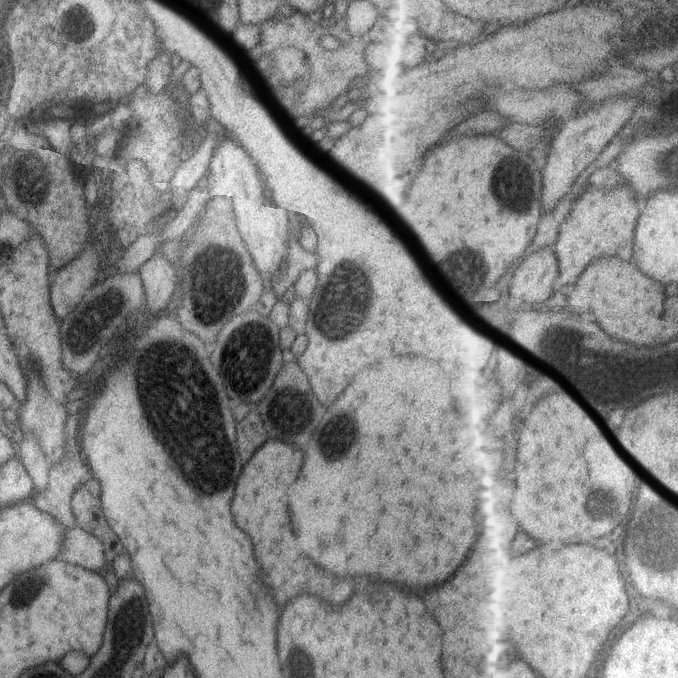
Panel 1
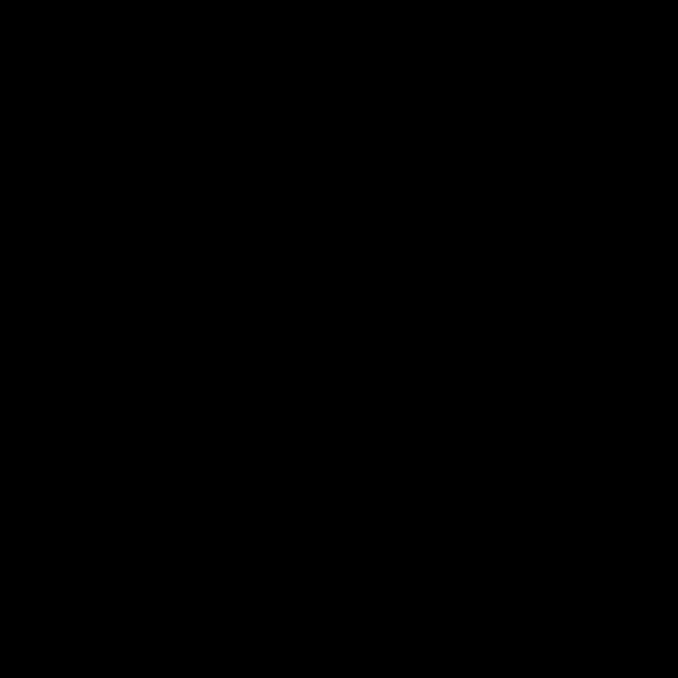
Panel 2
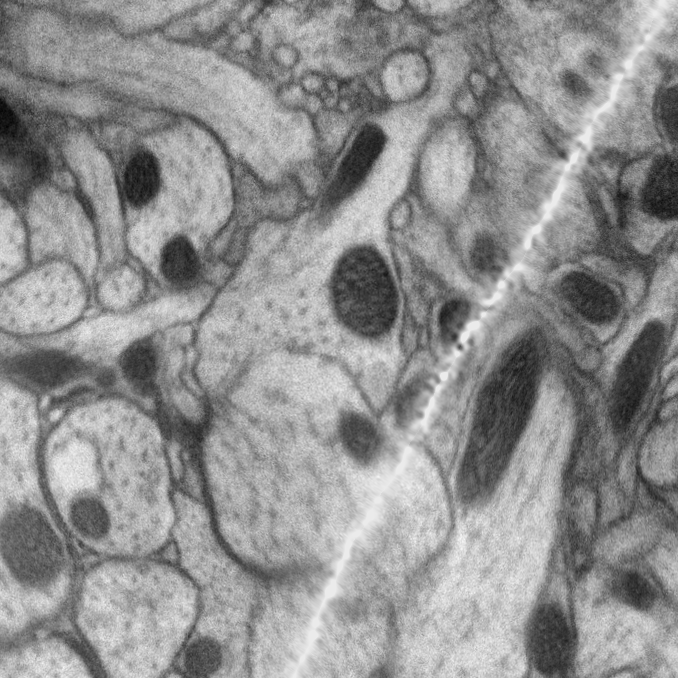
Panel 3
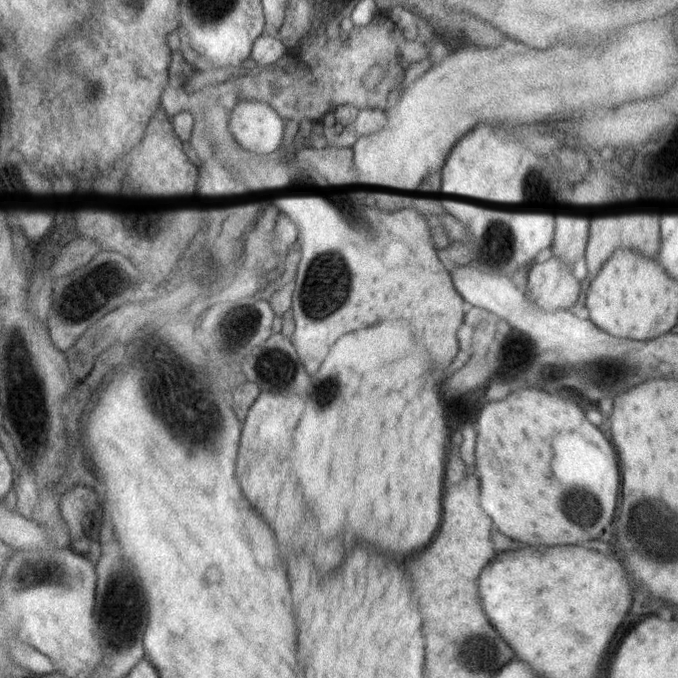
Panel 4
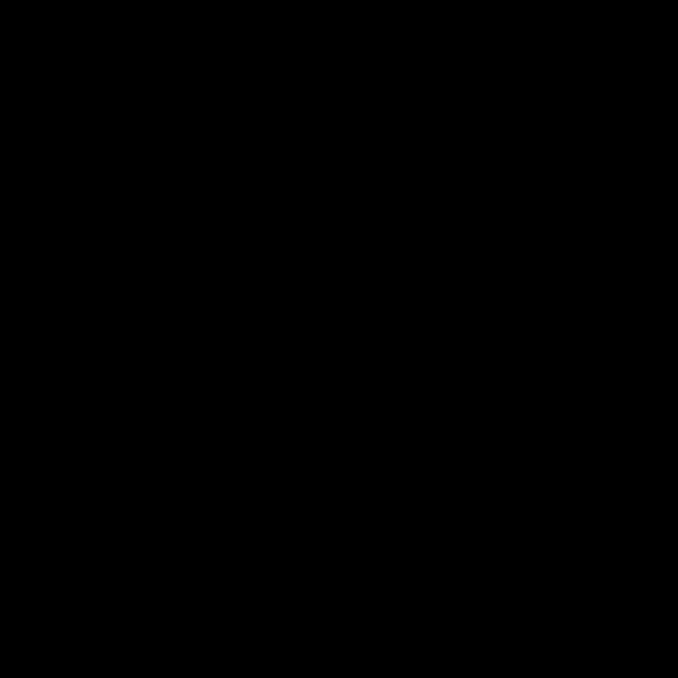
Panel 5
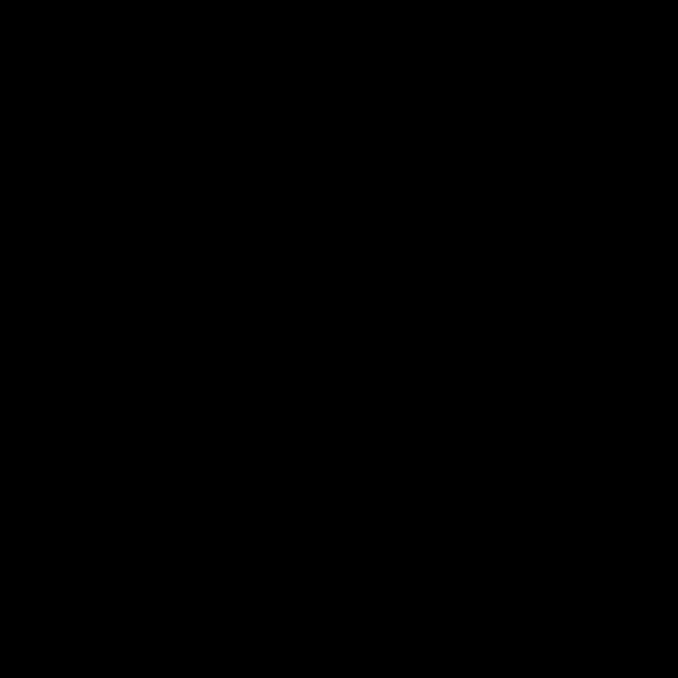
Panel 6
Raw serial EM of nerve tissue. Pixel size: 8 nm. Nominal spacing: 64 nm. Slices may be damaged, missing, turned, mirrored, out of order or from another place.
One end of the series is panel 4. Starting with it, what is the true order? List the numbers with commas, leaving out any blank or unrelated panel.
4, 3, 1

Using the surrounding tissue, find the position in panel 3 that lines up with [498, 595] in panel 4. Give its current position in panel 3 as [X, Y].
[181, 605]

